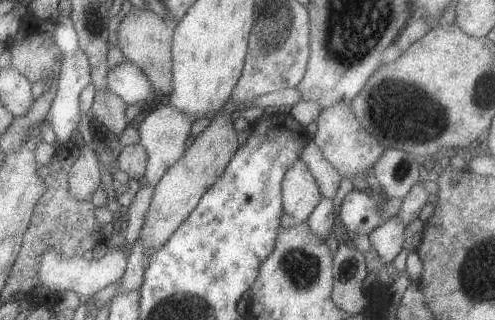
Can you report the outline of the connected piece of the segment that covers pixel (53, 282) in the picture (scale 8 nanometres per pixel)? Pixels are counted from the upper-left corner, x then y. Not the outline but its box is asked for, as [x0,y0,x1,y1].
[38,247,129,298]

